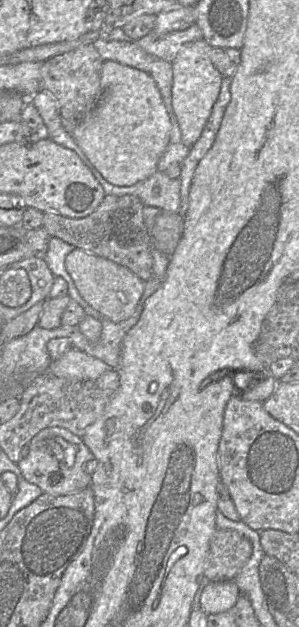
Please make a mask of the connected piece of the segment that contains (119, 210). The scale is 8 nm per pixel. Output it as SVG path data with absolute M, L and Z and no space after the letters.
M105 195L97 208L84 218L69 218L43 212L42 227L50 237L59 238L75 248L107 258L130 269L143 281L152 275L151 236L143 216L144 204L134 195Z

